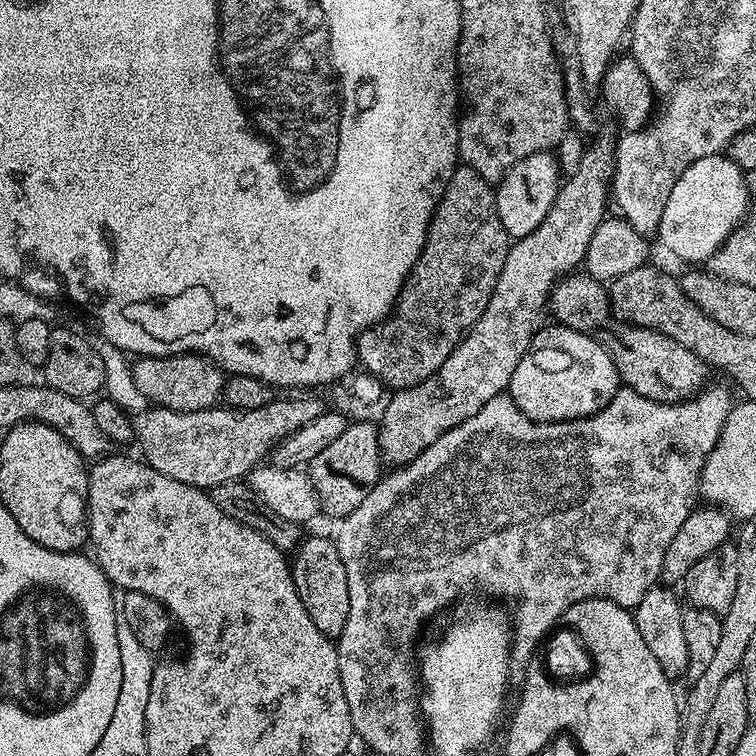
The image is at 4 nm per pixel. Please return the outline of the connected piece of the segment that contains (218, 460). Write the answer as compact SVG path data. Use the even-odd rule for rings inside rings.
M304 394L302 398L274 398L264 407L249 412L234 411L217 406L206 411L172 412L168 408L150 406L133 417L136 444L139 445L145 463L159 473L166 474L178 482L186 482L196 488L211 490L220 483L239 480L248 475L261 460L285 437L300 429L307 422L321 417L328 410L323 400L314 394Z

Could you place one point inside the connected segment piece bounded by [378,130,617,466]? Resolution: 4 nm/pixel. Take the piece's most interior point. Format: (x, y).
(481, 367)

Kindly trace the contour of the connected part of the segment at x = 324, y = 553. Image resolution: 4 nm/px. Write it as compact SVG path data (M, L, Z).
M312 536L301 539L290 556L290 567L294 586L298 590L298 598L302 598L302 606L306 606L306 614L310 614L310 622L322 630L329 638L339 638L342 626L346 626L346 614L350 614L350 590L346 586L346 566L342 566L342 558L336 549L335 539L324 536Z

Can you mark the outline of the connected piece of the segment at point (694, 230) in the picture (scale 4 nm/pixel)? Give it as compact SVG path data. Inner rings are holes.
M723 155L698 158L674 182L674 190L666 198L666 210L662 210L658 237L670 255L685 260L688 266L703 265L744 223L750 211L748 203L748 181L734 161Z

